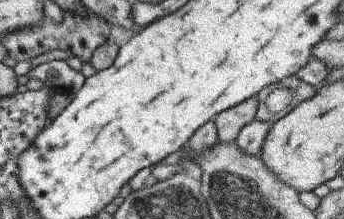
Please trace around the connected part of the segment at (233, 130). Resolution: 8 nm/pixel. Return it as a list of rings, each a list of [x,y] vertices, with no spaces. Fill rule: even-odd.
[[[253,96],[216,115],[213,120],[218,131],[218,141],[225,144],[236,141],[241,128],[256,119],[258,105],[258,97]]]

